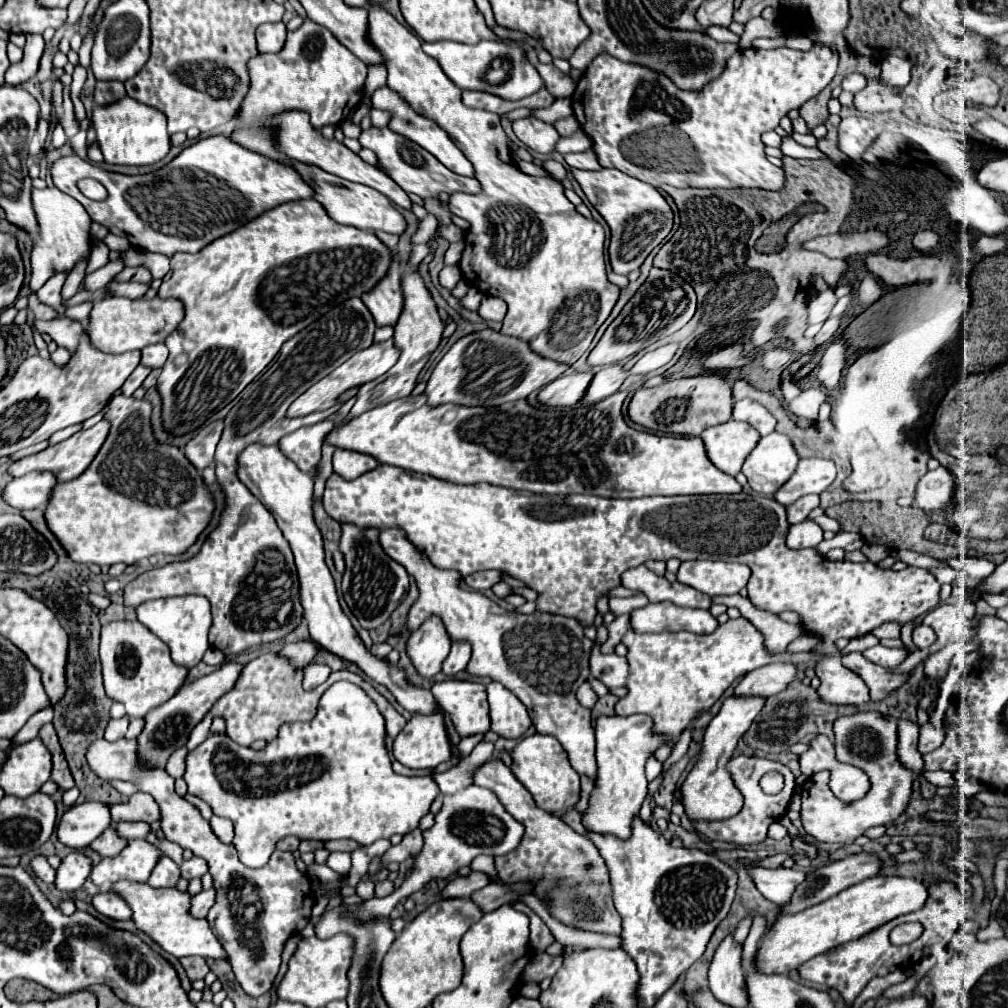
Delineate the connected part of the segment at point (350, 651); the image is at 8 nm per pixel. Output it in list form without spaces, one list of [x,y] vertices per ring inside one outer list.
[[[250,445],[238,457],[238,477],[264,503],[264,507],[274,515],[278,527],[282,529],[286,541],[292,547],[298,577],[300,577],[300,601],[304,607],[304,617],[308,621],[308,629],[310,629],[312,639],[318,645],[322,645],[324,649],[328,649],[330,653],[356,663],[370,679],[388,687],[388,691],[396,697],[396,701],[406,711],[410,711],[410,713],[412,711],[432,713],[438,707],[432,693],[426,689],[412,687],[406,681],[406,675],[402,669],[390,667],[384,659],[372,657],[370,651],[364,649],[364,643],[360,641],[358,633],[354,631],[350,619],[344,615],[344,611],[338,603],[334,579],[332,579],[330,569],[324,561],[322,533],[320,533],[320,529],[314,521],[314,513],[312,513],[312,485],[314,485],[312,475],[300,471],[288,457],[284,457],[282,451],[278,449],[278,445],[272,445],[272,447]]]

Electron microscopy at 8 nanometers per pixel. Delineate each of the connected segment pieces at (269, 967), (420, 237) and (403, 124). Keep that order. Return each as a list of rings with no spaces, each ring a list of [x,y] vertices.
[[[96,739],[88,745],[86,759],[88,767],[98,777],[132,781],[140,787],[140,791],[150,793],[160,807],[160,829],[164,831],[164,837],[180,847],[192,849],[196,857],[206,859],[208,873],[212,875],[216,889],[216,903],[206,919],[212,925],[212,931],[218,931],[216,937],[220,939],[220,945],[224,947],[228,963],[232,965],[242,989],[252,997],[268,993],[280,969],[284,943],[288,937],[300,933],[308,925],[312,905],[316,901],[310,877],[298,871],[292,853],[274,851],[268,865],[262,869],[244,867],[236,855],[236,847],[232,843],[226,845],[218,841],[208,821],[202,819],[200,811],[174,791],[174,779],[166,771],[140,767],[134,739],[120,739],[114,743]]]
[[[430,213],[419,224],[416,233],[412,237],[412,245],[428,242],[435,234],[438,227],[437,219]]]
[[[388,85],[382,87],[382,89],[376,89],[376,91],[372,93],[372,107],[374,107],[374,109],[382,109],[382,111],[390,111],[392,117],[390,117],[388,127],[390,127],[394,133],[398,133],[398,135],[402,135],[402,137],[408,137],[410,141],[418,143],[420,147],[424,147],[426,151],[430,151],[432,155],[436,155],[436,159],[438,159],[440,163],[444,163],[450,171],[454,171],[454,173],[458,173],[458,175],[468,175],[468,177],[474,175],[472,163],[470,163],[470,161],[464,157],[464,153],[450,141],[448,133],[446,133],[438,123],[432,123],[432,119],[424,119],[422,115],[416,115],[416,111],[412,111],[412,107],[408,107],[408,103],[404,103],[404,99],[400,99],[400,95],[396,95]]]

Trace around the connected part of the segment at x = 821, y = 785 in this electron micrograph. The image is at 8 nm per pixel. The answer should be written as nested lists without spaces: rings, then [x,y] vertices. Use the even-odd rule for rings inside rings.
[[[858,711],[854,715],[842,715],[834,723],[834,747],[840,763],[860,767],[870,779],[870,791],[852,803],[836,799],[828,787],[830,771],[812,775],[802,789],[802,825],[810,837],[822,843],[852,845],[868,827],[894,823],[910,803],[914,771],[904,767],[896,757],[896,719],[888,719],[878,711]]]

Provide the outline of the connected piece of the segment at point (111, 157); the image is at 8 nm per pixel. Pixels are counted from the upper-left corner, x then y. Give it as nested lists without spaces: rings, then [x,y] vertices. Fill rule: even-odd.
[[[124,97],[108,107],[94,107],[92,121],[104,161],[112,165],[152,165],[166,157],[170,151],[170,137],[166,131],[166,119],[154,107],[136,103],[132,97]]]

